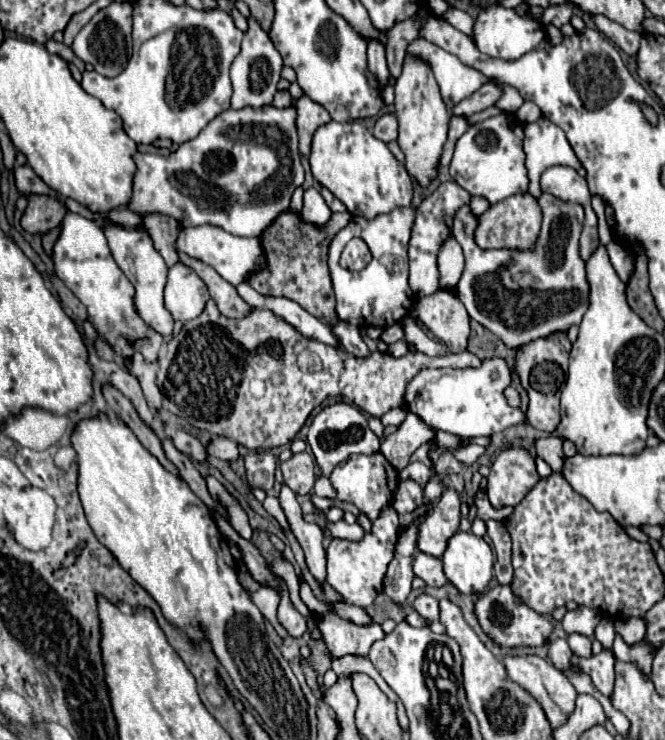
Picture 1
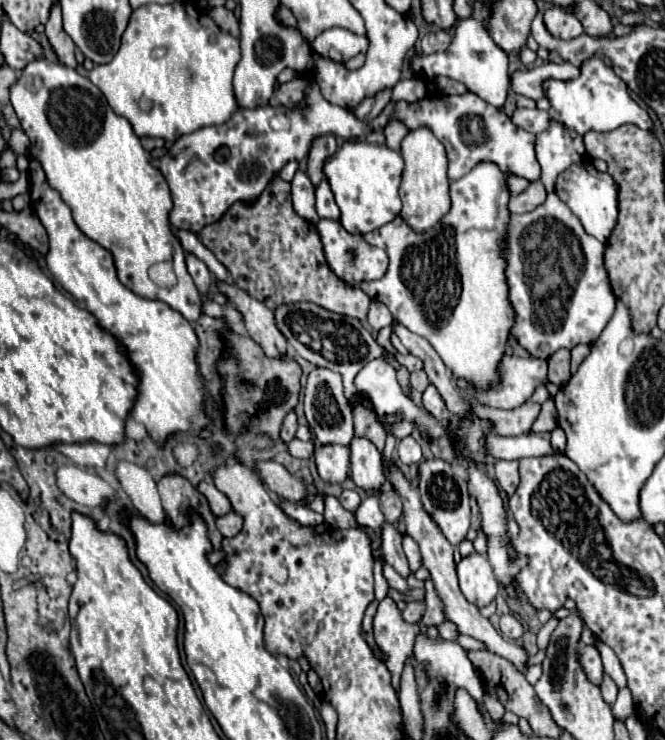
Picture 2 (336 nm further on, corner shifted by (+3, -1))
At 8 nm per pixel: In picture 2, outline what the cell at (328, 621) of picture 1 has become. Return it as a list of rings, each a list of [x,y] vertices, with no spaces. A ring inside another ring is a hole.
[[[410,601],[410,603],[406,605],[406,609],[402,611],[402,619],[404,619],[406,623],[416,623],[422,613],[424,613],[424,605],[418,603],[418,601]]]

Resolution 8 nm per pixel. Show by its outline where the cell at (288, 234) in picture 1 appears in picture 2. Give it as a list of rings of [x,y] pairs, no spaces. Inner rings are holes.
[[[274,177],[254,203],[234,203],[214,225],[198,233],[200,241],[226,265],[234,283],[258,301],[276,309],[282,303],[312,301],[332,313],[366,321],[370,297],[340,281],[328,267],[320,235],[312,223],[298,217],[292,207],[290,183]]]

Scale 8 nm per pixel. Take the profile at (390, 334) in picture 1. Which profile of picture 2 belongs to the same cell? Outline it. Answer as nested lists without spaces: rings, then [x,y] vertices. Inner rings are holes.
[[[372,301],[370,305],[370,313],[368,313],[368,323],[374,331],[380,331],[384,327],[390,327],[394,323],[392,313],[386,309],[386,305],[382,305],[380,301]]]

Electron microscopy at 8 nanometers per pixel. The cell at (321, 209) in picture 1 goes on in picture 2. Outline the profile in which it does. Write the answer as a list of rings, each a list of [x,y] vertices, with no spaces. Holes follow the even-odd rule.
[[[298,171],[292,179],[292,203],[294,209],[300,217],[306,217],[306,221],[310,223],[318,223],[318,213],[316,213],[316,205],[314,205],[314,185],[308,179],[306,173]]]

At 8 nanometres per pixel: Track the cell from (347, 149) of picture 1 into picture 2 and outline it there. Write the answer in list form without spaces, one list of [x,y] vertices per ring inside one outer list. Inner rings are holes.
[[[362,139],[344,141],[344,145],[324,163],[324,175],[340,207],[340,223],[348,233],[370,233],[392,221],[400,209],[398,185],[402,157],[388,145],[374,145]]]

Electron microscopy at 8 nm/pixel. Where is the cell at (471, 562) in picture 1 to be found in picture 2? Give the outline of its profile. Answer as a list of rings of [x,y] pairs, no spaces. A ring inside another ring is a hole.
[[[470,553],[468,557],[462,557],[456,565],[456,573],[464,597],[476,607],[484,607],[496,599],[498,581],[486,555]]]

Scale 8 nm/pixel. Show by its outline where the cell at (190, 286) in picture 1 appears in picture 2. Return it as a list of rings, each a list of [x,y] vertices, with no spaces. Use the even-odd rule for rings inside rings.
[[[186,255],[186,265],[188,265],[188,273],[192,275],[192,279],[198,287],[198,293],[202,297],[208,297],[208,289],[212,285],[212,275],[206,269],[206,265],[202,261],[198,261],[198,257],[194,257],[194,255]]]

